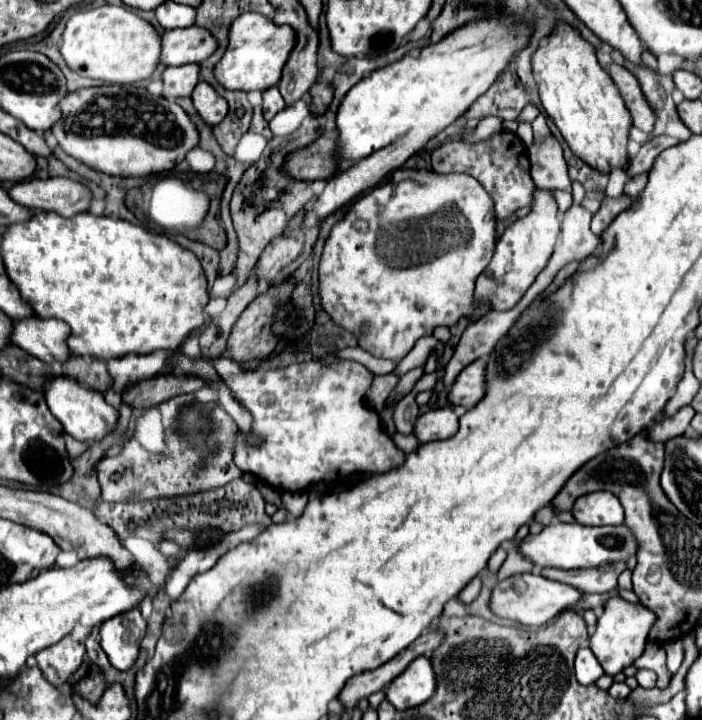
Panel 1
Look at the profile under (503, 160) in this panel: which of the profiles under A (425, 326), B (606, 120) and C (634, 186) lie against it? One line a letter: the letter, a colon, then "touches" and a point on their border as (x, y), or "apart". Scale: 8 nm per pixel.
A: touches (479, 184)
B: apart
C: apart

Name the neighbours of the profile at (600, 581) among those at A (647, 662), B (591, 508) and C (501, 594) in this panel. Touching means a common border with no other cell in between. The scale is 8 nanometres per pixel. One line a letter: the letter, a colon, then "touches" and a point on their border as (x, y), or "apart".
A: apart
B: apart
C: touches (560, 581)

